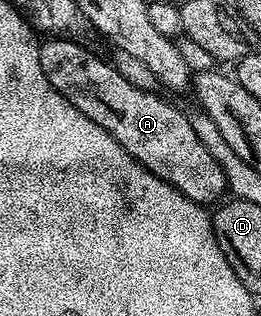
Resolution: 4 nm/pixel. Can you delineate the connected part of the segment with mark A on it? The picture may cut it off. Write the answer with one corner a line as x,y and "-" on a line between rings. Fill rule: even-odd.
51,36
46,41
44,46
42,43
38,47
37,57
49,84
75,103
89,120
101,124
101,128
105,128
105,132
109,132
109,136
113,136
113,140
117,140
117,144
121,144
121,148
132,154
145,169
153,172
153,176
200,204
218,203
228,193
221,164
213,160
209,148
205,148
197,132
193,132
190,117
186,113
183,115
169,99
162,98
167,96
141,89
111,69
110,61
103,59
102,62
93,51
67,42
71,40
66,37

